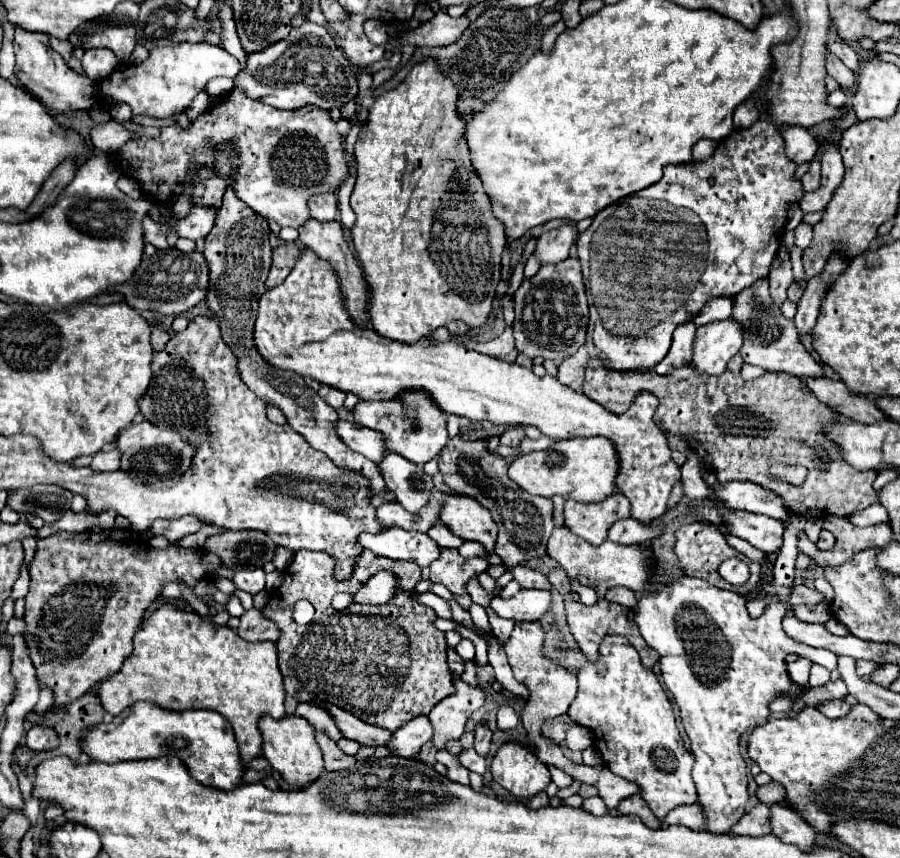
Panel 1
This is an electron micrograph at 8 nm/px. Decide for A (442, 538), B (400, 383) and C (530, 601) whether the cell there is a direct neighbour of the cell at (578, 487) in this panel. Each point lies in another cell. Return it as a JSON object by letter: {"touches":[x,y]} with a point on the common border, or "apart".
{"A":"apart","B":{"touches":[605,438]},"C":"apart"}

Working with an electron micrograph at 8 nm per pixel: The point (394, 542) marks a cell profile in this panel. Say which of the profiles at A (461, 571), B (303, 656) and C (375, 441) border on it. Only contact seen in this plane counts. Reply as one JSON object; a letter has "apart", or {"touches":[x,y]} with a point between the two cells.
{"A":{"touches":[436,558]},"B":{"touches":[392,558]},"C":"apart"}

